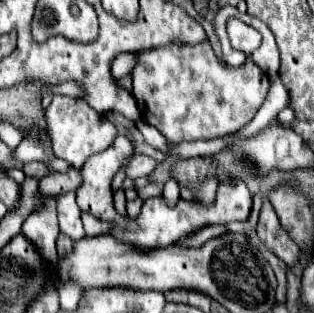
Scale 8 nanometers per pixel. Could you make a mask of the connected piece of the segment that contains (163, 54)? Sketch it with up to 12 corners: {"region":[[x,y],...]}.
{"region":[[208,41],[136,53],[132,95],[168,141],[238,131],[266,99]]}

